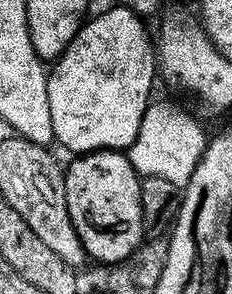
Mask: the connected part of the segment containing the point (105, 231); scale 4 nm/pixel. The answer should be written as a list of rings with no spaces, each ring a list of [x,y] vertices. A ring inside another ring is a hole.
[[[103,150],[100,152],[88,152],[85,154],[78,154],[73,157],[74,160],[69,165],[65,165],[64,171],[66,177],[64,178],[64,194],[66,195],[66,201],[68,202],[68,214],[72,218],[72,226],[76,230],[76,234],[80,238],[80,242],[84,246],[87,257],[91,261],[99,260],[104,266],[111,266],[118,264],[120,261],[128,258],[144,240],[144,229],[142,227],[142,207],[140,206],[140,186],[142,181],[140,174],[132,166],[129,155],[122,150]]]

